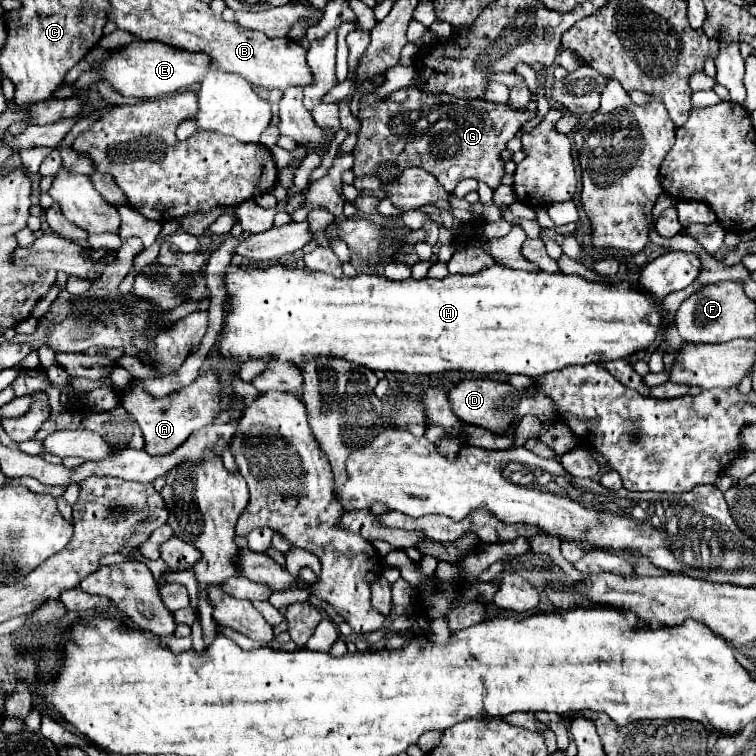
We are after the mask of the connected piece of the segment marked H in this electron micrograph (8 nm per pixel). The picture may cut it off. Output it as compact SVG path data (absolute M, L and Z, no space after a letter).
M280 263L270 265L266 269L256 265L228 265L224 275L224 289L226 289L226 321L222 327L222 333L218 337L218 355L226 361L280 361L280 363L294 363L298 369L302 369L302 363L308 363L310 359L318 357L336 357L346 359L350 363L358 363L370 371L398 371L398 373L410 373L410 375L430 375L430 373L446 373L446 371L472 371L480 375L488 373L520 373L520 375L546 375L556 369L564 369L568 365L586 365L586 363L602 363L602 361L614 361L624 359L640 349L648 349L652 341L656 339L656 333L662 329L662 317L660 307L652 303L646 293L638 287L630 287L628 283L592 283L578 275L552 275L552 273L530 273L520 269L510 269L502 265L492 265L488 269L482 269L474 275L448 275L444 279L404 279L404 281L392 281L384 275L354 275L354 277L334 277L320 271L308 271L308 269L290 269Z

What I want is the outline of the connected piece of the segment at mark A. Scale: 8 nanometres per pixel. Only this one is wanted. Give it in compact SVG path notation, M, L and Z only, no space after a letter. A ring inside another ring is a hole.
M208 373L204 377L194 379L188 387L184 387L178 393L172 393L164 399L152 399L142 387L130 383L120 393L120 403L140 425L140 429L144 433L144 441L146 441L146 451L150 455L158 457L158 455L168 455L170 451L176 451L194 429L212 425L214 417L220 413L220 403L218 403L220 391L222 389L218 385L216 375Z

